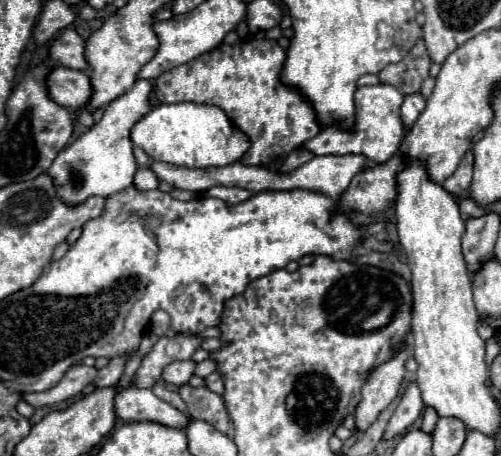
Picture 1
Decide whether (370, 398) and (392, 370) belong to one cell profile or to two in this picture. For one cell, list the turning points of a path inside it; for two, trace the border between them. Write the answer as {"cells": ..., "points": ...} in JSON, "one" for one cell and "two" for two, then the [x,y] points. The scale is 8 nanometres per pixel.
{"cells":"one","points":[[374,385]]}

